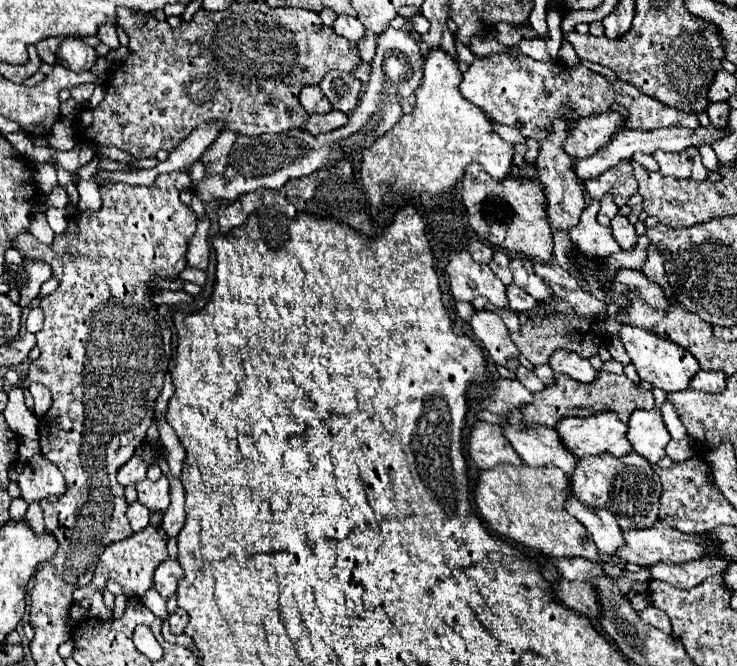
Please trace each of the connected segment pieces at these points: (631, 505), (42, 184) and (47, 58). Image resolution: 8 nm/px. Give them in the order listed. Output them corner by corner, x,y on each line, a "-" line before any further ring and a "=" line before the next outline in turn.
607,452
581,458
571,476
571,490
581,504
613,512
621,530
651,528
659,520
659,500
663,494
663,486
659,474
653,470
653,464
637,452
621,458
615,458
=
53,160
41,164
39,168
36,168
33,174
35,185
37,189
43,194
49,194
53,190
53,186
57,184
57,178
55,178
55,170
53,170
=
49,38
49,40
43,40
37,44
37,52
41,56
43,62
49,62
49,64
57,64
57,48
61,46
61,40
57,38

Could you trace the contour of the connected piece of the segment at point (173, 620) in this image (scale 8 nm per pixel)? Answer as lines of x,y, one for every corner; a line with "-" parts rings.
177,608
177,612
169,616
169,624
171,624
171,632
173,634
183,634
183,628
187,626
187,622
189,622
187,612
181,610
181,608

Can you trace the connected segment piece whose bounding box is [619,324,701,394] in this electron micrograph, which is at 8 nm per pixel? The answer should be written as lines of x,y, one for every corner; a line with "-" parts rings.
621,326
619,330
619,338
631,358
631,362
635,364
637,368
637,374
641,380
653,384
655,388
661,388
663,392
671,394
671,392
677,392
677,390
687,390
689,386
689,380
699,372
699,362
697,358
691,356
691,352
687,352
685,348
681,348
679,344
667,340
667,338
661,338
657,336
655,332
651,330
645,330
645,328
637,328
637,326

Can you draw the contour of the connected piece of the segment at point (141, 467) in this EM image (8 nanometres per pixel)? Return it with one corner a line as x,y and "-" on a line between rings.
133,454
133,458
119,468
119,472
117,472
117,482
119,482
121,486
135,484
135,482
139,482
139,480
145,480
145,472
147,472
145,464
141,464
141,458
139,458
137,454

